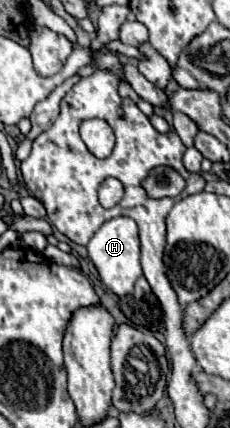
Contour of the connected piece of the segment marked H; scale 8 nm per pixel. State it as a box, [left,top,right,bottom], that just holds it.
[86,217,142,297]

